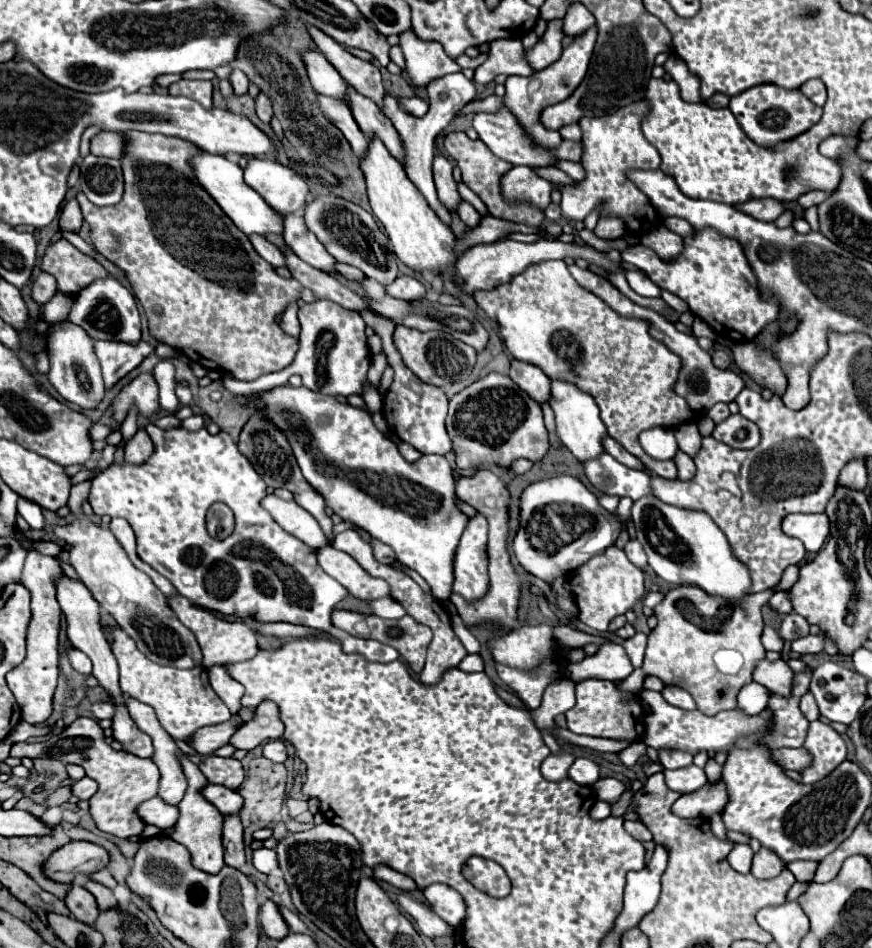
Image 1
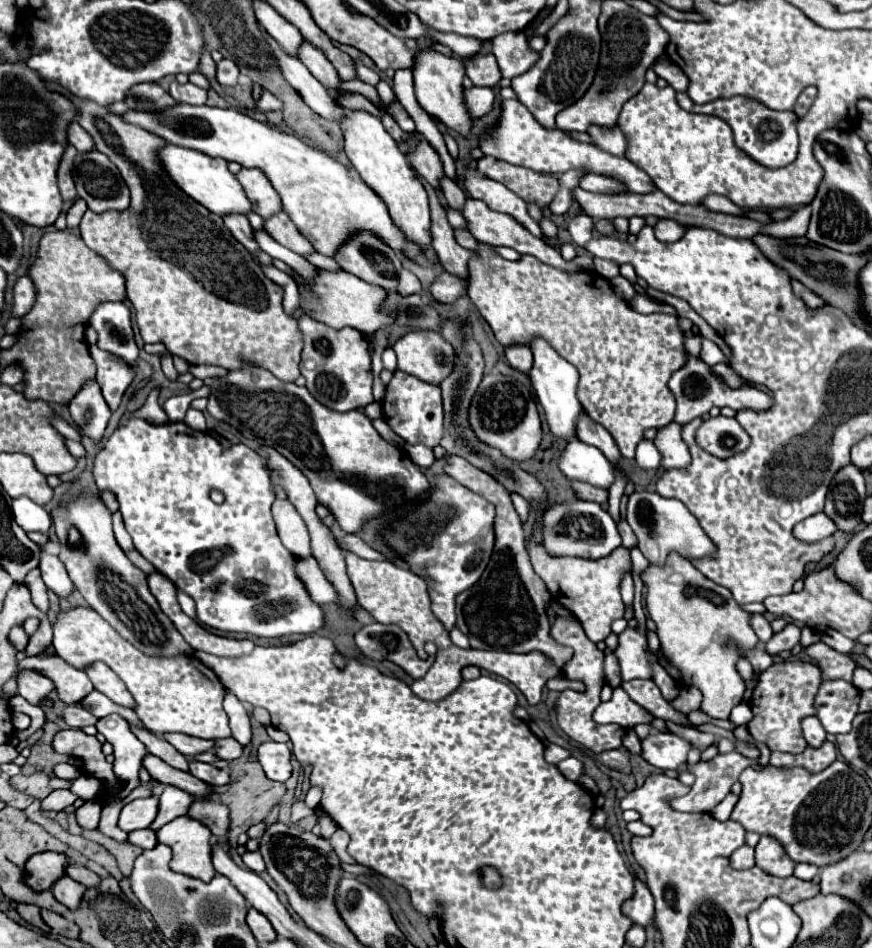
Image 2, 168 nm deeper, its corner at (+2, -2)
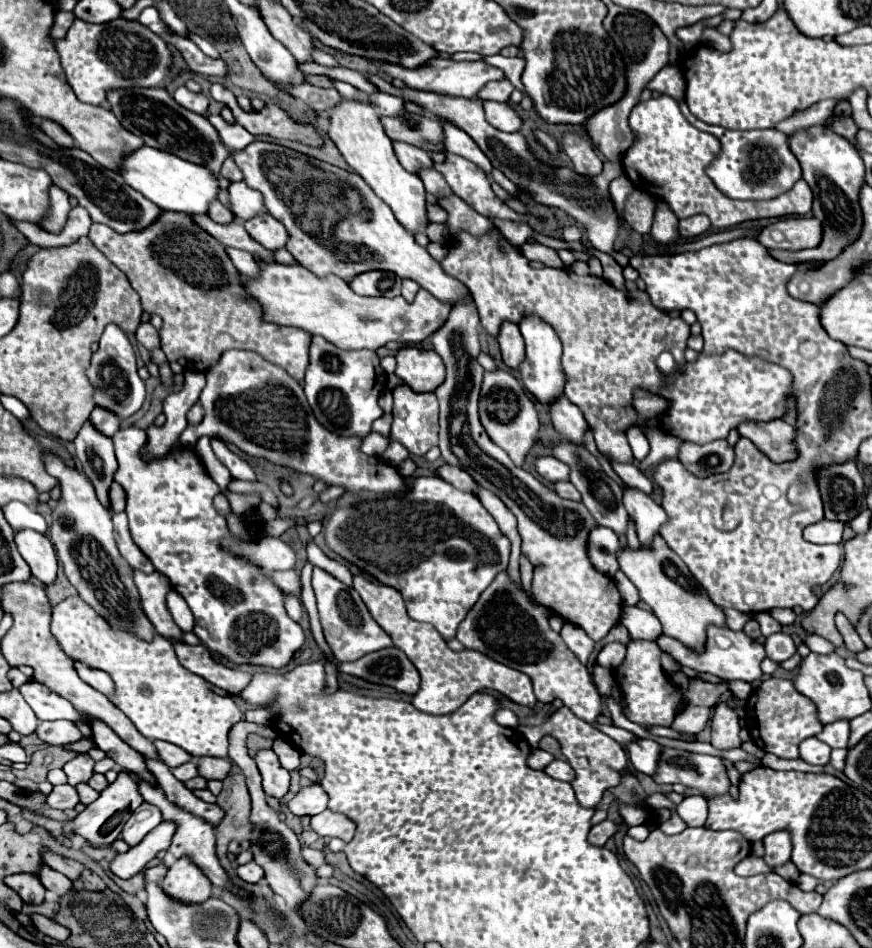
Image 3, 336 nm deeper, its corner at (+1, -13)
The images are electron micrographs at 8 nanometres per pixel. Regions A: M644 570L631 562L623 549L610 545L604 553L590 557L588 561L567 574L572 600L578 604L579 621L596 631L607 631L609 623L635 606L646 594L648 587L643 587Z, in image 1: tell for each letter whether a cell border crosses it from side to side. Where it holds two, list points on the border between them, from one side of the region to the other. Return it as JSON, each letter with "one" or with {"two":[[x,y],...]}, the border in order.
{"A":"one"}

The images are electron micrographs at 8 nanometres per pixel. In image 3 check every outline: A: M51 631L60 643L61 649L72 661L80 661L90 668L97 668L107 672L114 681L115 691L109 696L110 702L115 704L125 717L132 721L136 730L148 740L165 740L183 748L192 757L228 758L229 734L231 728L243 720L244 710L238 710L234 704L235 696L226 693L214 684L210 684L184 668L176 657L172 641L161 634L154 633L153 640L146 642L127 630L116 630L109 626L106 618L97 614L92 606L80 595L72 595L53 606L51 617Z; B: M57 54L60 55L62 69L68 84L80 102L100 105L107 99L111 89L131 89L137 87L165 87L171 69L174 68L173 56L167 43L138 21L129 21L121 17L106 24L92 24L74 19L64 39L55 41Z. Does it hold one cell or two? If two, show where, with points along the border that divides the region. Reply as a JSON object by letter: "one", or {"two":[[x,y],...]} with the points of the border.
{"A":"one","B":"one"}

